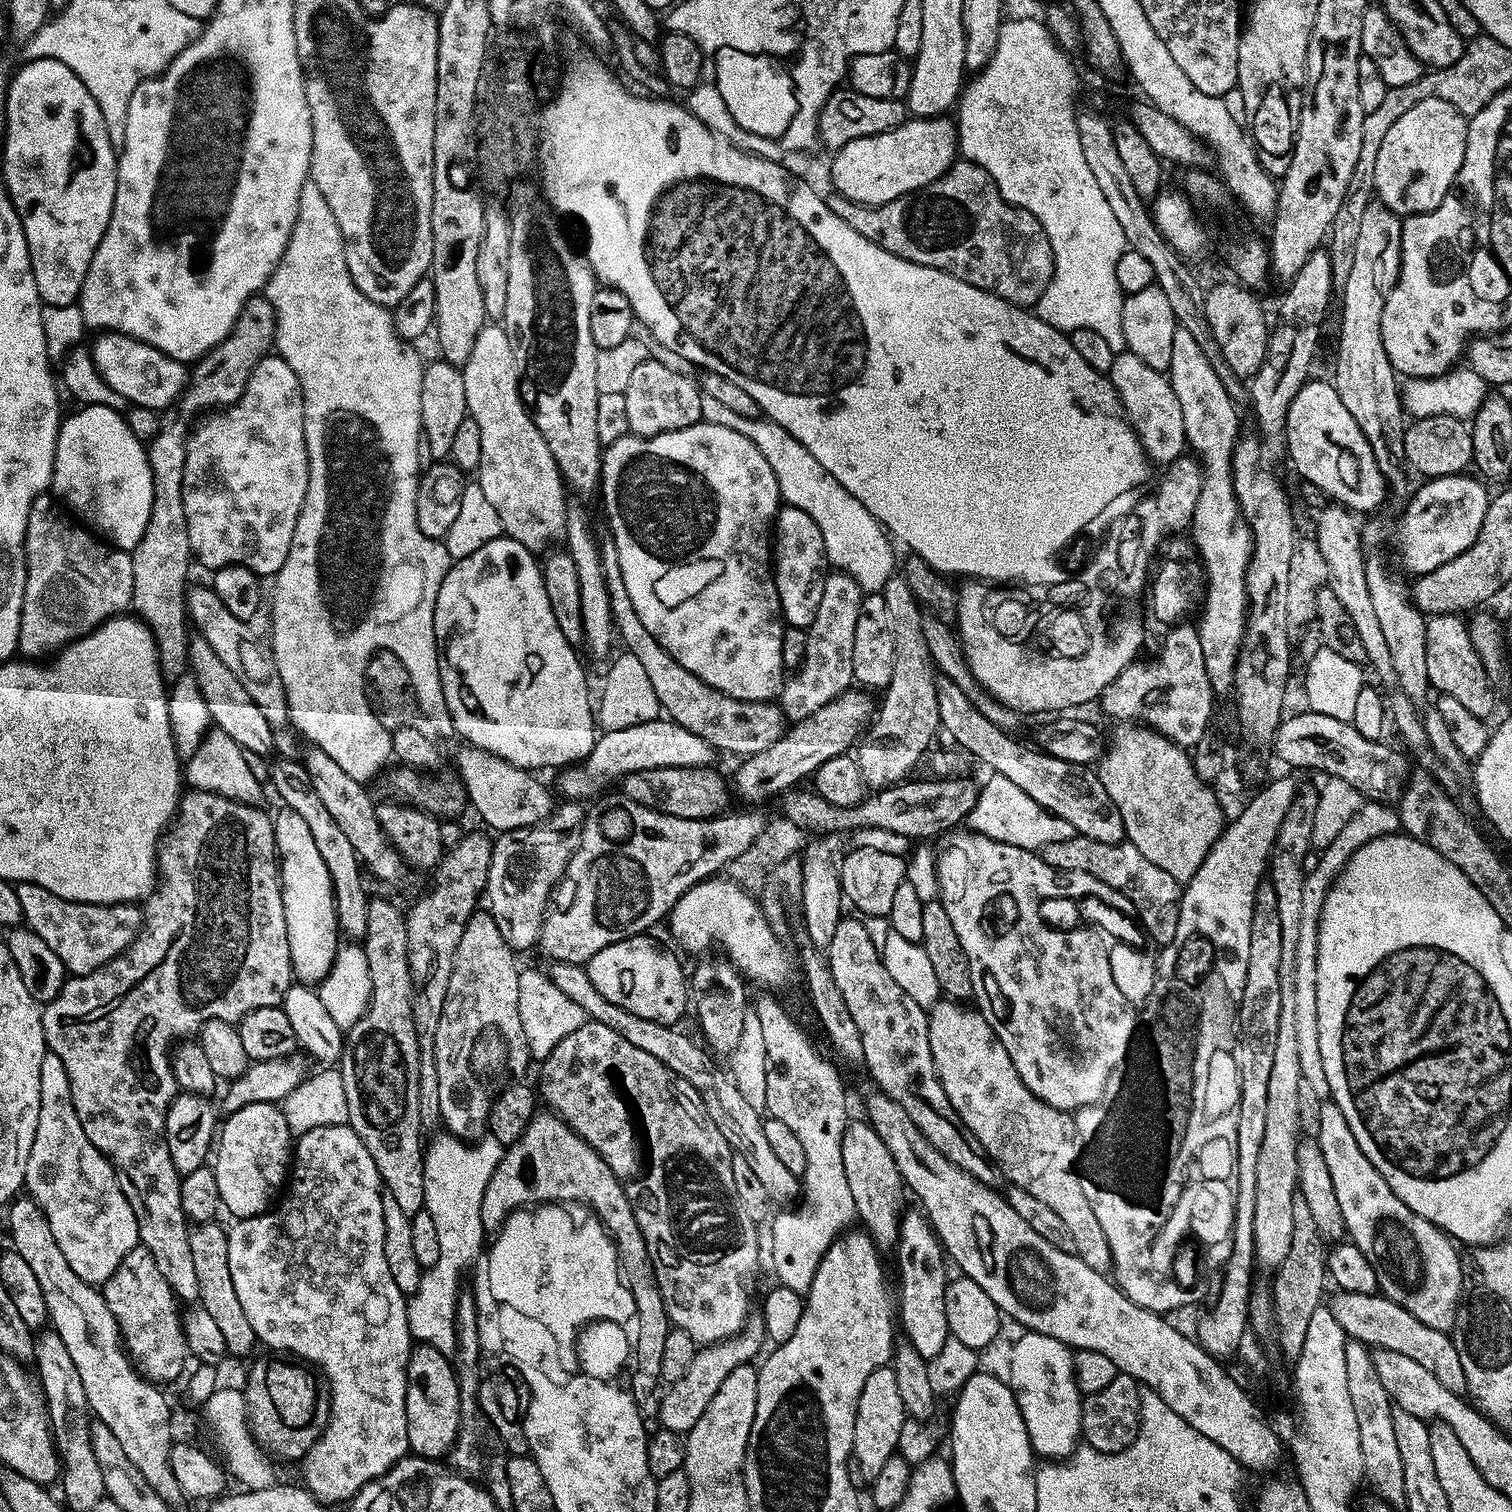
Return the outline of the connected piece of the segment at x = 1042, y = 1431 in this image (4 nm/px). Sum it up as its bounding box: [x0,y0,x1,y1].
[1006,1331,1083,1458]

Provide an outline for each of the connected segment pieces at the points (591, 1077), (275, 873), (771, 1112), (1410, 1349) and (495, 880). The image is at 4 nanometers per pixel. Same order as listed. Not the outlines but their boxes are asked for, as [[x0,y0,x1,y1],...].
[[538,1019,760,1346],[40,790,294,1304],[758,1000,854,1294],[1330,1291,1468,1396],[486,802,585,953]]

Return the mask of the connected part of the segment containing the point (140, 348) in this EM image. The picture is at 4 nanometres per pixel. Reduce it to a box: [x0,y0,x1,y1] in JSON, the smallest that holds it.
[90,330,190,410]

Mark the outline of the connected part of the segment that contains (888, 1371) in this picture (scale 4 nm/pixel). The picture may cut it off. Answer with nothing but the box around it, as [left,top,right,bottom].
[852,1366,905,1482]

